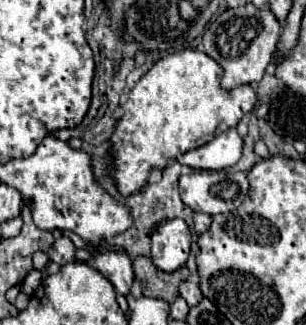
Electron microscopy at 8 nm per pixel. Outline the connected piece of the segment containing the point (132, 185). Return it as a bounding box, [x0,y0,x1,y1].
[111,50,255,196]

